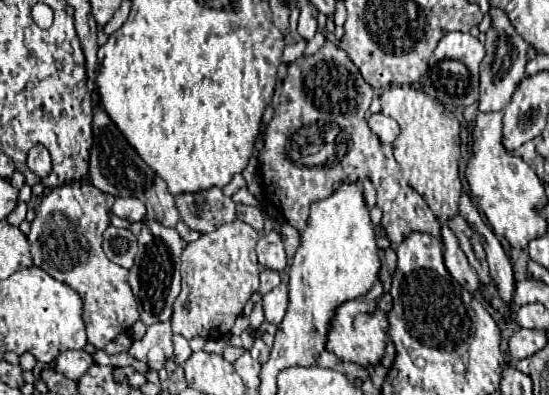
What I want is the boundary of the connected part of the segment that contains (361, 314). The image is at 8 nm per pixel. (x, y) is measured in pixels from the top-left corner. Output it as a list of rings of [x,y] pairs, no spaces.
[[[350,300],[344,302],[338,310],[336,316],[332,318],[332,330],[328,332],[328,344],[326,350],[334,352],[338,358],[368,366],[368,364],[378,364],[386,352],[386,342],[388,342],[388,316],[382,312],[376,302],[362,302],[362,300]]]

